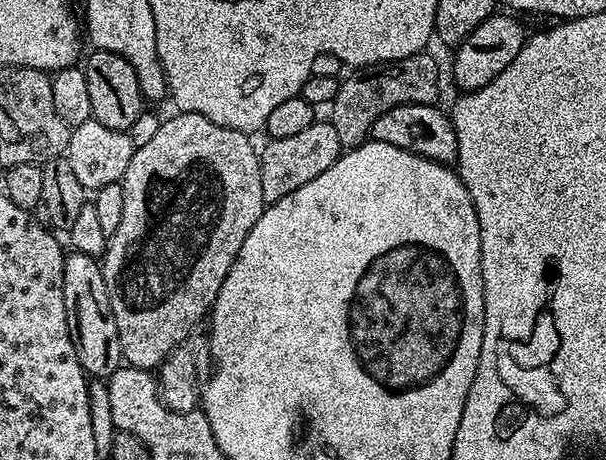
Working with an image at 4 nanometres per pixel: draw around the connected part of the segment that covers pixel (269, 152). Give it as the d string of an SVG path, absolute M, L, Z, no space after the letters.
M317 122L306 126L306 130L294 134L291 138L269 139L265 148L259 149L260 173L262 174L262 198L265 205L286 198L286 194L294 194L298 186L306 186L313 178L318 178L342 154L338 142L338 130L334 130L331 122Z

